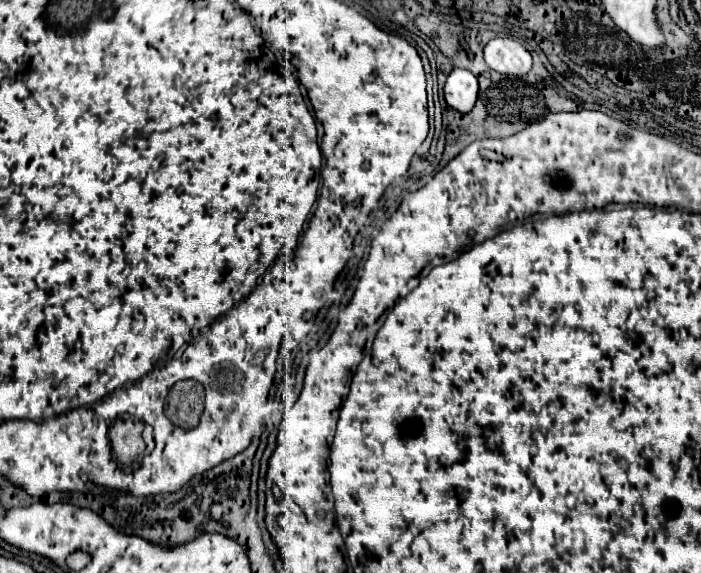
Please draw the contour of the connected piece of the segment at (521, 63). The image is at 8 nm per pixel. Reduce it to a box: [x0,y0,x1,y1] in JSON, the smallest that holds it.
[484,36,532,76]

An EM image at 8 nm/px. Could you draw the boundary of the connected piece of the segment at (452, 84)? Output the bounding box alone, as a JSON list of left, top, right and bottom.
[444,70,478,112]

